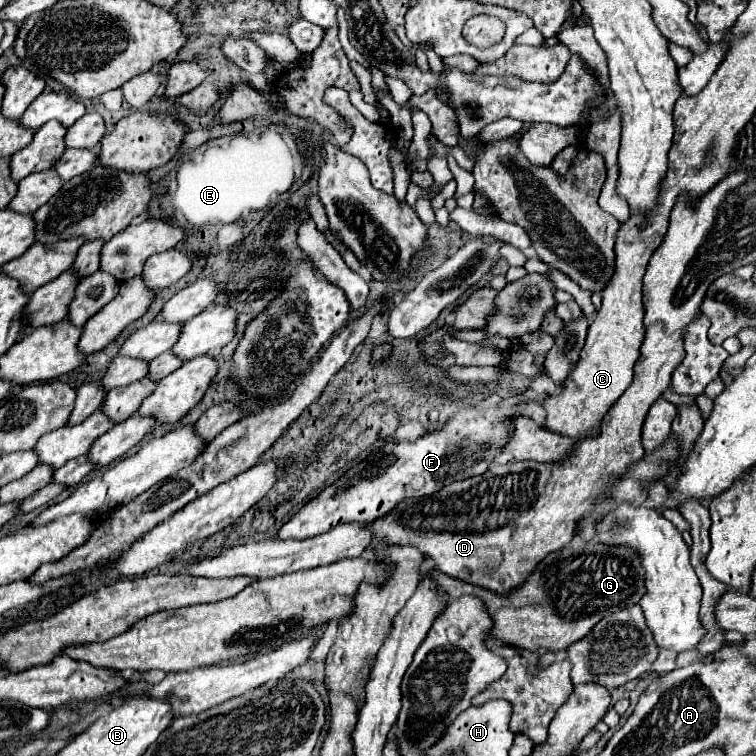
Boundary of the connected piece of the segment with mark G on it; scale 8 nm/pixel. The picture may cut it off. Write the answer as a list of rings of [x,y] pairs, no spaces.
[[[572,540],[562,550],[548,554],[524,586],[504,598],[442,572],[436,572],[434,578],[450,600],[460,594],[476,594],[482,598],[494,620],[492,636],[532,652],[566,652],[568,646],[584,638],[600,618],[638,604],[644,596],[644,568],[640,566],[640,556],[632,548],[586,544],[582,540]]]

